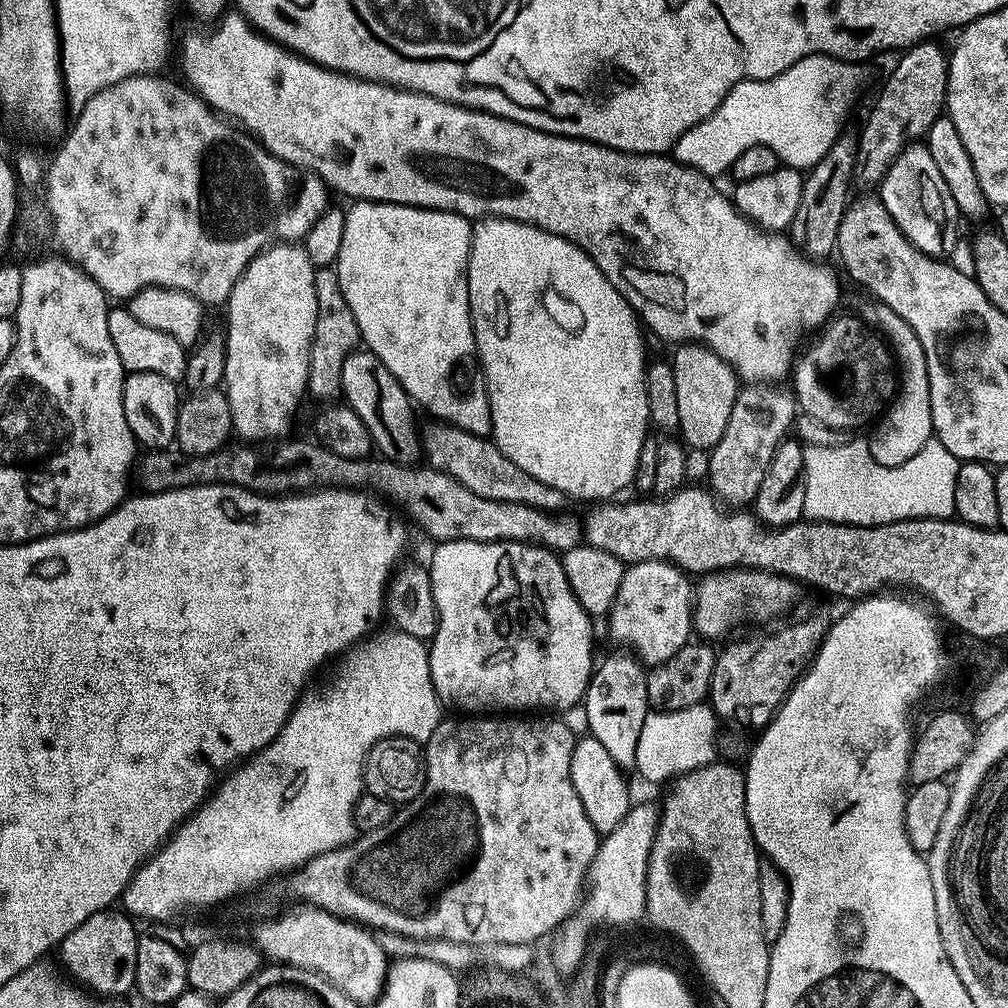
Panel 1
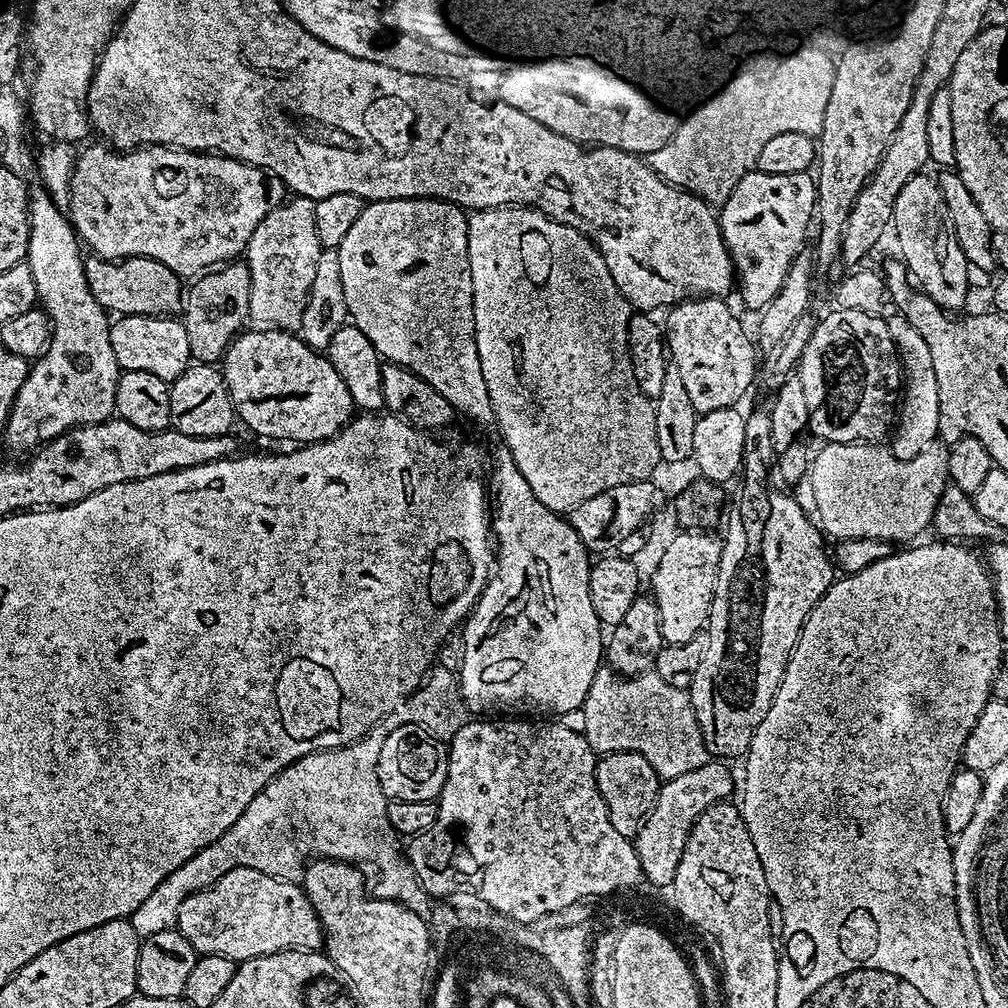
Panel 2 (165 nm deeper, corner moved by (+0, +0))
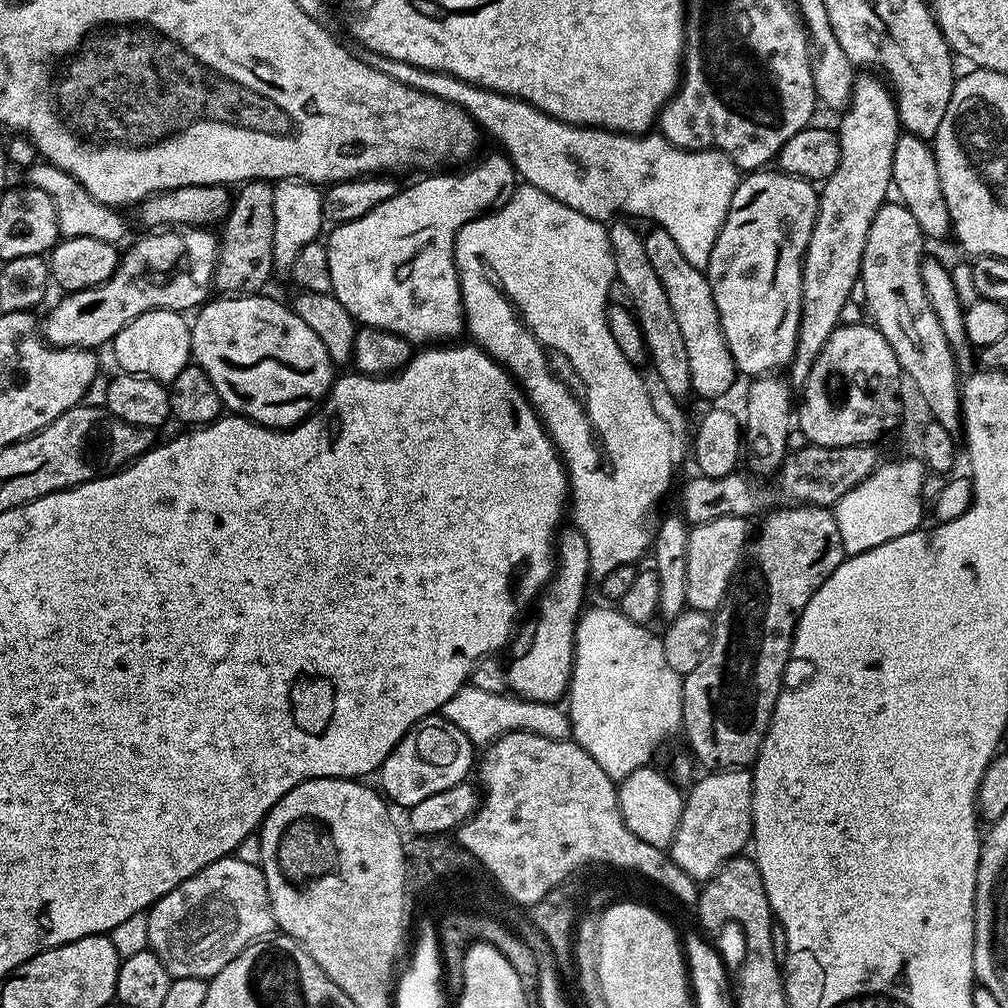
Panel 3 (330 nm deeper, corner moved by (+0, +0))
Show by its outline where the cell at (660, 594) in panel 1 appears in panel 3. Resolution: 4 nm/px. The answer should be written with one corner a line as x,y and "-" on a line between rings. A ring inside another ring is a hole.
723,516
722,518
714,518
714,522
706,522
705,524
697,524
688,533
688,545
686,546
686,598
688,599
687,607
697,608
709,614
715,613
717,609
723,605
724,598
728,594
728,585
732,583
732,577
736,575
741,563
742,557
746,552
746,545
750,540
750,532
748,536
749,521
742,516

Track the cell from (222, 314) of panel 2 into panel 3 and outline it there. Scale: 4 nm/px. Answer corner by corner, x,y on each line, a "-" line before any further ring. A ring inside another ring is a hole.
246,180
235,189
232,207
222,222
218,239
220,249
213,289
220,294
263,293
274,273
274,187
269,181

